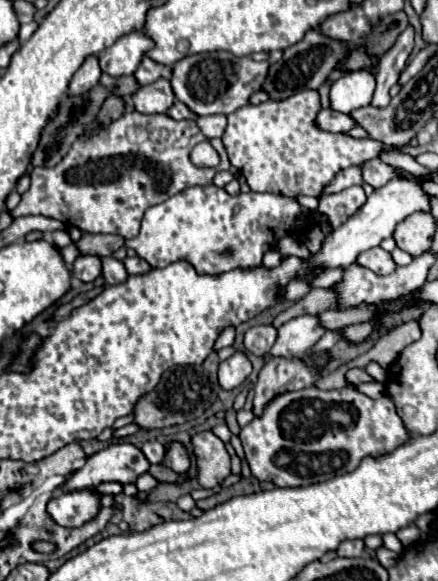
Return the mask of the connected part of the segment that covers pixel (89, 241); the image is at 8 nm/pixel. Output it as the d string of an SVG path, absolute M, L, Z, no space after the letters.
M84 233L80 241L76 241L82 255L98 255L98 257L110 257L114 251L124 247L124 237L120 235L90 235Z

